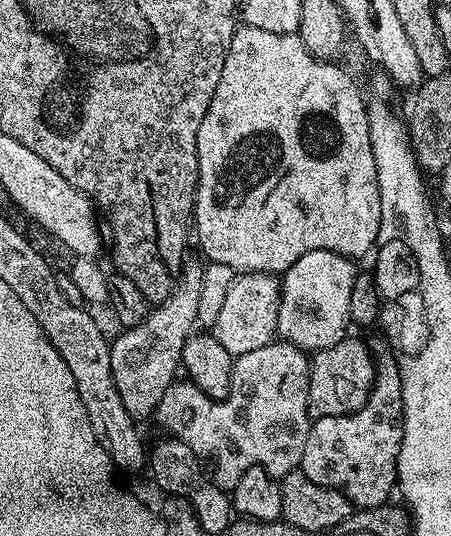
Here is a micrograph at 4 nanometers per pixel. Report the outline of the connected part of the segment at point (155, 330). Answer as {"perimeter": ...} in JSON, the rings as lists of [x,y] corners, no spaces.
{"perimeter":[[[186,261],[181,267],[181,279],[177,281],[173,294],[167,300],[156,303],[138,326],[122,329],[122,334],[112,339],[109,348],[111,374],[115,386],[119,388],[123,406],[135,420],[142,420],[148,414],[150,417],[156,411],[159,400],[163,400],[163,392],[167,392],[182,369],[183,344],[198,325],[199,291],[203,288],[204,271],[202,263]]]}

